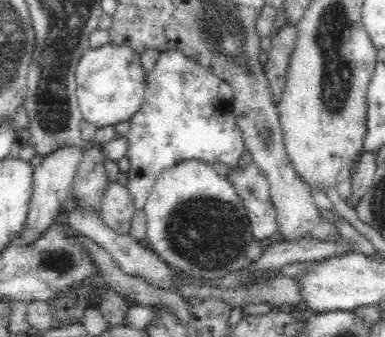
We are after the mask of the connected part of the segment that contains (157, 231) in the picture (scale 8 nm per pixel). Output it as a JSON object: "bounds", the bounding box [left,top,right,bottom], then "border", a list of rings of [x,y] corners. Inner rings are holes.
{"bounds":[143,159,255,279],"border":[[[198,159],[182,160],[178,165],[163,171],[152,185],[143,213],[147,219],[147,247],[169,265],[203,279],[218,278],[228,271],[248,266],[247,249],[255,239],[248,215],[230,183],[217,174],[211,164]]]}

